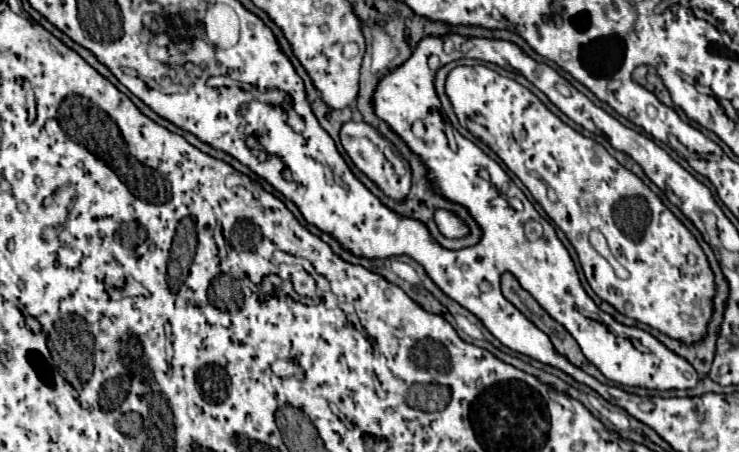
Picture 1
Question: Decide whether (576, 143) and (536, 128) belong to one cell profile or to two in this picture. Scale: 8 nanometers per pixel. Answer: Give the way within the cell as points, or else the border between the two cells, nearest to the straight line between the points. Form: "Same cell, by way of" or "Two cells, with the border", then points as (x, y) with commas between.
Same cell, by way of (556, 137)

